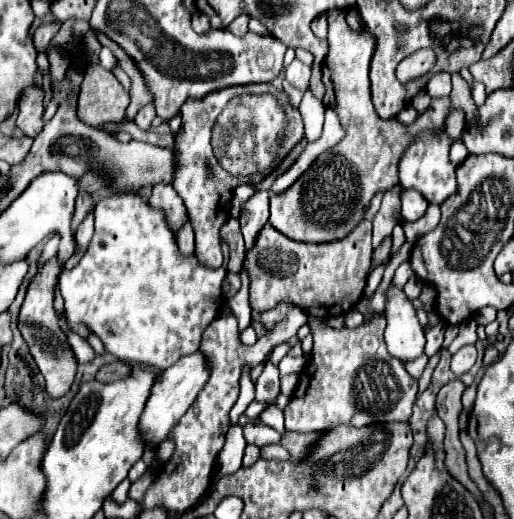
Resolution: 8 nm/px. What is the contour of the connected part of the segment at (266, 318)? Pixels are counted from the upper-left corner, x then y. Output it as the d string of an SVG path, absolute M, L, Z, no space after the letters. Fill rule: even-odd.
M282 305L282 307L274 307L274 309L270 309L270 311L266 311L266 313L262 313L262 325L264 328L269 331L272 327L275 327L280 321L280 317L290 309L290 307L294 307L294 305Z

